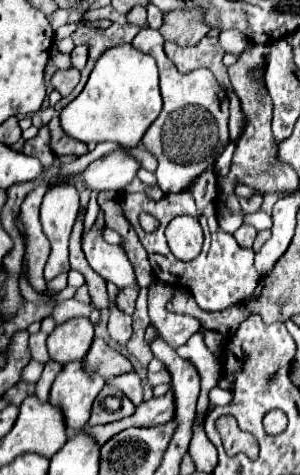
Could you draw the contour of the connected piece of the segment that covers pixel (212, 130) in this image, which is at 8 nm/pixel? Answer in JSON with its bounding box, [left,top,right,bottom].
[131,28,229,194]

